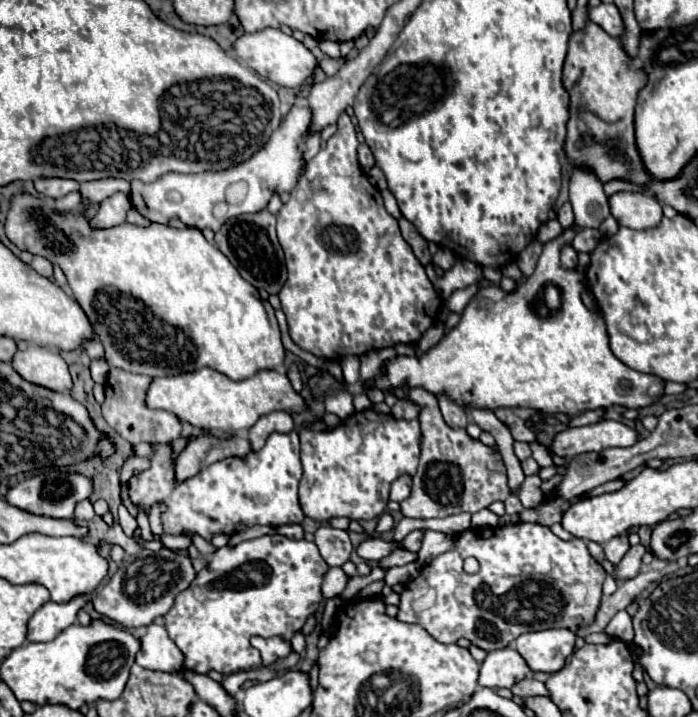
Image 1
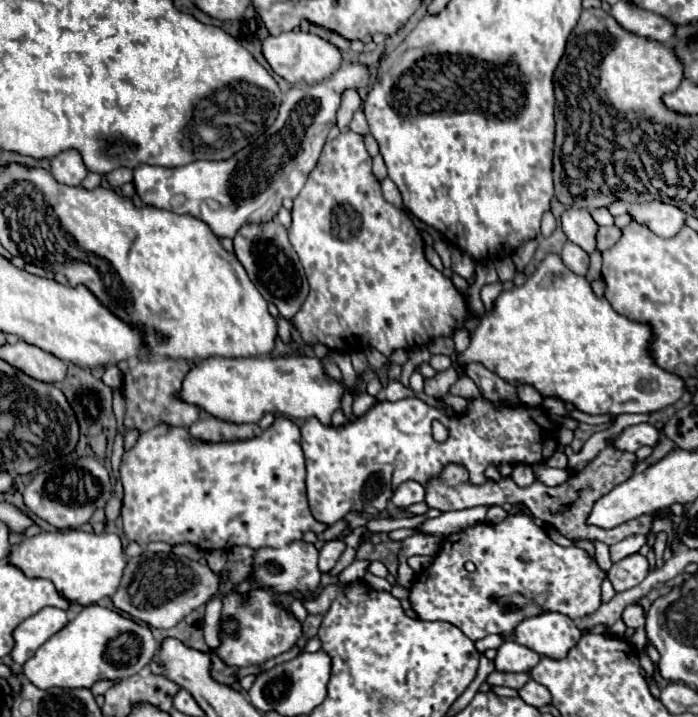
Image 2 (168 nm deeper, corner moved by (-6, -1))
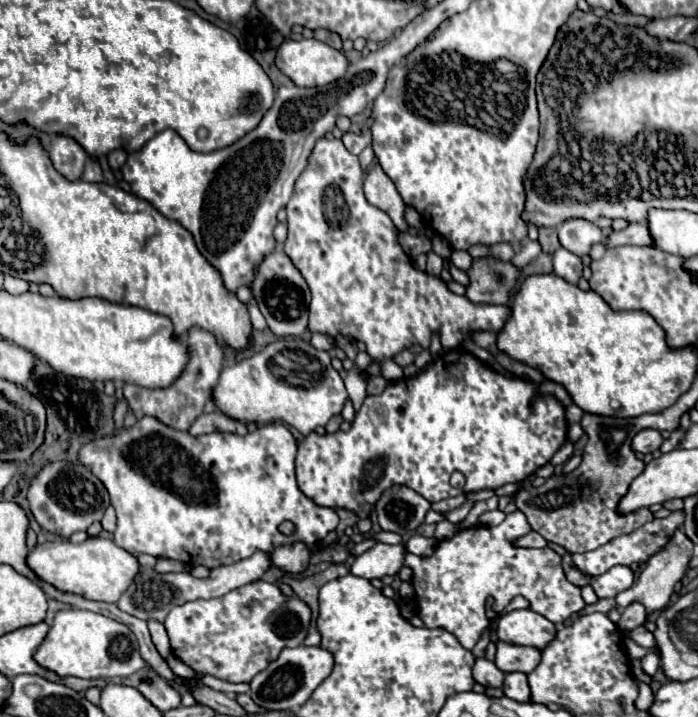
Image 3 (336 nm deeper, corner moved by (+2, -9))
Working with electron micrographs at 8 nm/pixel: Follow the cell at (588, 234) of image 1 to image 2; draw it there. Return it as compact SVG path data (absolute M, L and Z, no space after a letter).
M598 227L598 231L596 231L598 251L606 251L608 247L612 247L618 237L620 237L620 229L616 229L616 227Z

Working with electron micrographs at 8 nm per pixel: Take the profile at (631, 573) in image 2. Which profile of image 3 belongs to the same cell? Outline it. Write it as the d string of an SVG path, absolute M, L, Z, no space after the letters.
M620 565L608 569L604 575L590 579L590 585L600 599L614 597L616 593L628 589L632 583L634 583L634 573L630 571L630 567L620 567Z

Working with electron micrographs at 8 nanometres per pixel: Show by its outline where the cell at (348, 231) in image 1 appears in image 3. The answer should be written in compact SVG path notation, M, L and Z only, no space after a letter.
M320 137L308 157L306 169L296 181L294 195L286 205L288 239L284 243L284 253L292 259L310 285L310 331L364 341L368 355L376 359L376 363L370 367L370 373L380 375L378 361L392 359L396 353L412 345L428 349L430 335L434 331L440 333L444 351L452 351L460 347L460 341L468 337L470 331L498 331L504 327L510 317L510 305L476 305L466 297L452 293L440 277L414 269L410 257L398 245L398 229L382 209L368 203L362 191L362 181L364 171L358 163L358 157L344 147L342 139Z

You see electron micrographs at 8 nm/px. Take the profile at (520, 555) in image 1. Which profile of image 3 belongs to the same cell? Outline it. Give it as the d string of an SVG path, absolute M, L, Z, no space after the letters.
M514 511L496 527L468 527L458 531L452 539L442 539L430 557L408 553L404 565L412 569L418 617L424 625L446 629L456 635L466 649L472 649L488 625L488 599L492 599L492 605L508 605L516 595L522 595L530 601L530 609L552 621L556 627L572 613L582 611L584 601L580 597L580 587L566 579L558 553L550 547L512 547L512 541L528 531L530 523L524 513Z

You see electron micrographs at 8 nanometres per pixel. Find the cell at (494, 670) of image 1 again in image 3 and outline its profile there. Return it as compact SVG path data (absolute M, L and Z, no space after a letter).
M498 641L496 645L498 645L498 653L496 653L494 663L504 673L508 673L508 671L520 671L520 673L534 671L542 659L542 651L536 647L514 645L514 643L504 643L504 641Z

